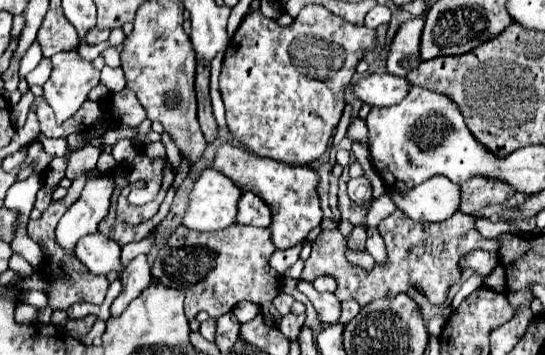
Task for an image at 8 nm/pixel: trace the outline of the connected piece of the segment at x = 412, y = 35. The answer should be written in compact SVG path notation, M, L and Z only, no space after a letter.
M415 17L403 23L393 39L389 57L387 57L387 71L395 75L407 75L421 63L421 31L425 21Z

